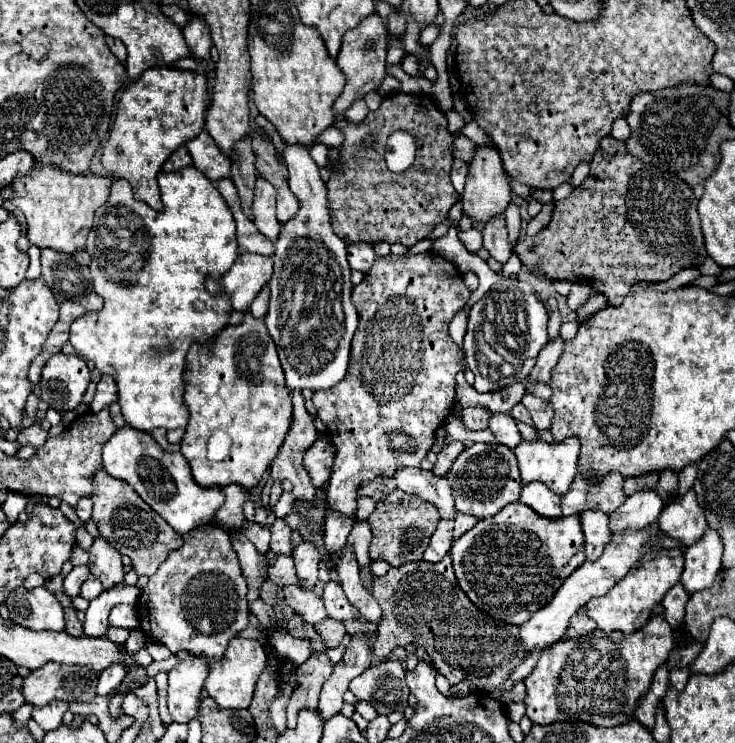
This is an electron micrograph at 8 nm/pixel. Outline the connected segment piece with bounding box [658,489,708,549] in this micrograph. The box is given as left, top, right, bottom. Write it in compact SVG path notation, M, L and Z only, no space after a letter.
M692 489L682 499L674 499L664 507L658 527L664 531L664 535L680 541L684 549L702 539L708 525Z

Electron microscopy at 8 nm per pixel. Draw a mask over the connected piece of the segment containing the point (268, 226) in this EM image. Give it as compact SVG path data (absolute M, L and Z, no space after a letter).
M258 177L254 189L252 217L258 231L266 239L276 241L276 235L280 235L280 227L282 227L280 221L276 219L276 189L262 177Z

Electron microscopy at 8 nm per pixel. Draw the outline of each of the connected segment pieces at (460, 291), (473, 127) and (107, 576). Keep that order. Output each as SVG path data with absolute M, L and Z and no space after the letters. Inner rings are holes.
M420 253L412 257L388 255L378 257L372 269L364 275L362 283L352 291L354 305L360 315L360 325L352 341L350 365L342 383L316 391L312 403L316 405L318 417L324 421L326 435L336 445L336 459L332 467L332 477L328 483L328 505L334 511L352 515L356 513L357 490L362 483L376 477L388 477L396 473L396 467L420 467L422 459L428 455L430 447L436 443L436 429L444 425L446 417L454 407L454 387L456 373L464 369L460 361L464 353L448 335L448 325L452 317L466 305L470 291L464 285L462 273L444 257L434 253ZM392 429L402 429L414 437L420 449L412 455L394 453L388 449L388 433Z
M474 120L466 123L461 132L466 135L475 145L484 146L494 144L491 138L482 129L480 129Z
M98 537L94 539L94 545L90 549L90 573L100 579L102 587L114 587L116 583L124 581L124 569L122 569L122 555L114 549L108 547L106 539Z

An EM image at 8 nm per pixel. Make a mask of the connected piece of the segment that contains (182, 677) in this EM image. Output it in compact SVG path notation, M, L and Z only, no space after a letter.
M190 655L168 673L168 709L174 721L190 723L198 717L204 679L208 677L208 661Z

